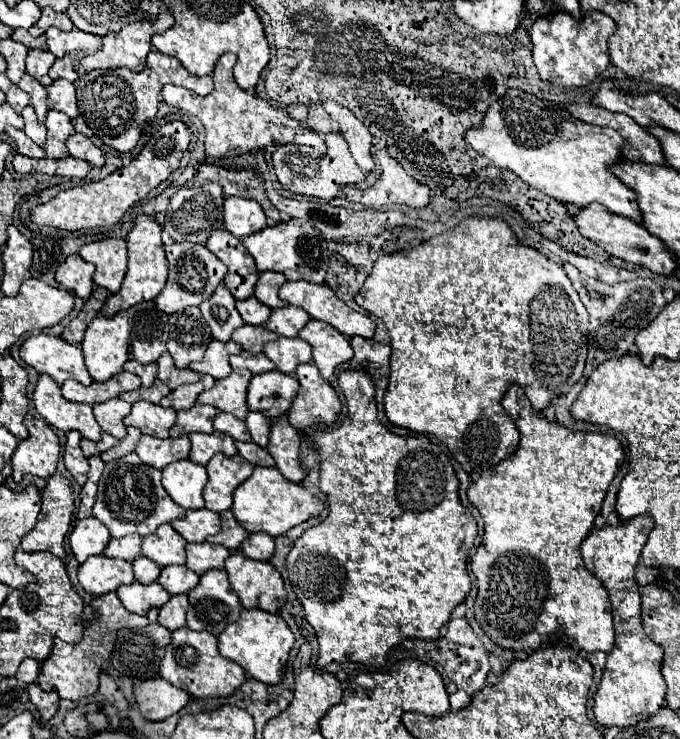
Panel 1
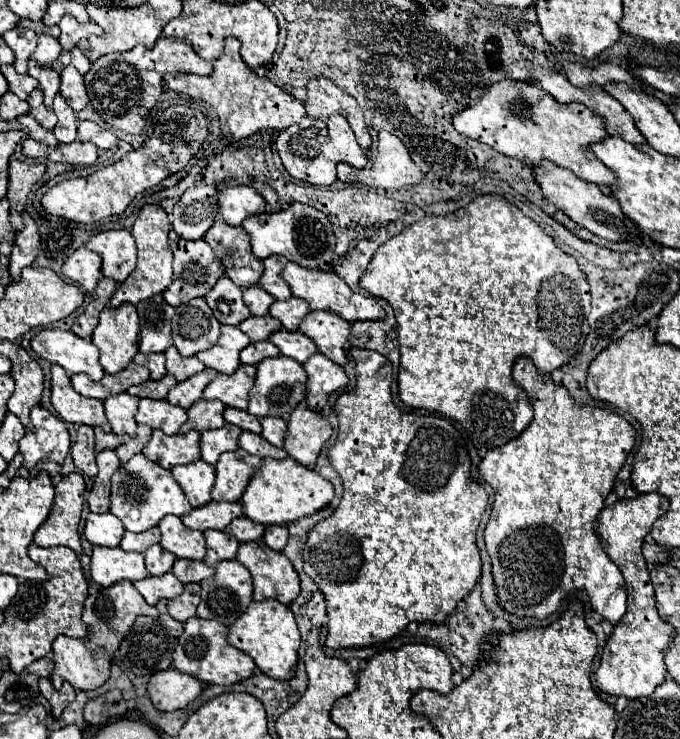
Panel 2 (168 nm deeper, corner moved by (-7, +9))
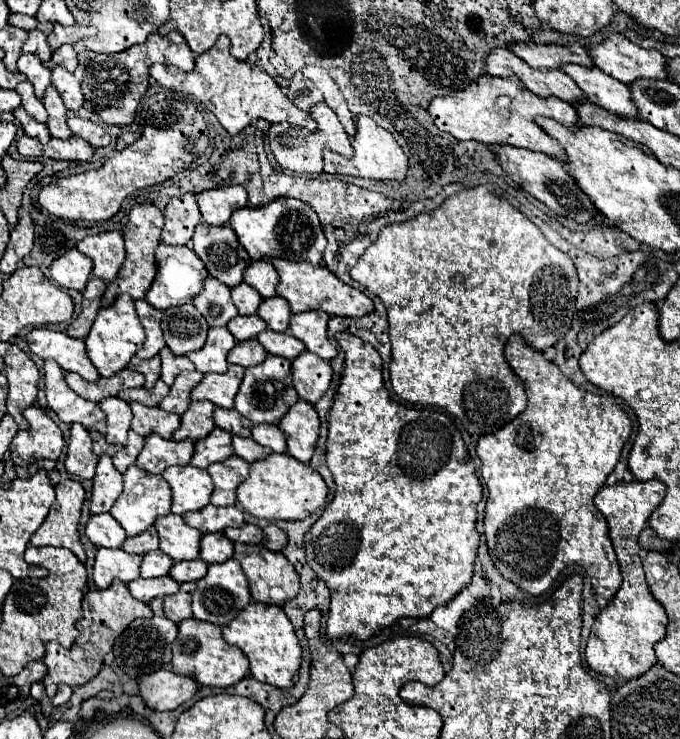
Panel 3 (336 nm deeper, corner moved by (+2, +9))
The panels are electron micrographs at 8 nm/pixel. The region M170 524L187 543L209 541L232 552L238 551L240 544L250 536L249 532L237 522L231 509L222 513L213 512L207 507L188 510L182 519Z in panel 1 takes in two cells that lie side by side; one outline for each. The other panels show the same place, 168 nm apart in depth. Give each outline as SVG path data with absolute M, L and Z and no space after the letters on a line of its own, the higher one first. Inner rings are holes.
M210 508L188 510L182 519L170 522L176 532L179 532L187 543L200 543L220 531L220 513Z
M231 509L220 513L221 528L219 532L208 538L209 543L218 544L228 548L229 551L238 551L240 544L250 536L249 532L239 522Z

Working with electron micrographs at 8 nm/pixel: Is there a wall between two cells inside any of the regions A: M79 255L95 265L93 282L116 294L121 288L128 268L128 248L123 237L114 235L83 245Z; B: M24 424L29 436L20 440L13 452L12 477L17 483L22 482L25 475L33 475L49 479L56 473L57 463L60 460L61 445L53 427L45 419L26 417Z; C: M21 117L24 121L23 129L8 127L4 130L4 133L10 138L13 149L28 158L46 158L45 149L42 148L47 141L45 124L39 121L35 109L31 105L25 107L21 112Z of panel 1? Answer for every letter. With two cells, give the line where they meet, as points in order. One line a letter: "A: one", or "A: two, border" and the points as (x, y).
A: one
B: one
C: two, border (22, 129), (31, 138), (41, 147)

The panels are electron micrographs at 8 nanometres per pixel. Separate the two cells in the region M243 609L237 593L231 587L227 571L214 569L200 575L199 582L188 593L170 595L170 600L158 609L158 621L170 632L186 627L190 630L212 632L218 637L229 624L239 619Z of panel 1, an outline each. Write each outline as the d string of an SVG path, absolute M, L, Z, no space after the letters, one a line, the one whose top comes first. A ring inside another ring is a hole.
M225 569L208 570L200 575L199 582L187 593L188 610L186 613L186 628L196 631L212 632L215 637L221 635L223 630L239 619L243 606L237 593L231 587L229 577Z
M187 593L170 595L170 600L158 609L159 624L170 632L186 627L188 606Z

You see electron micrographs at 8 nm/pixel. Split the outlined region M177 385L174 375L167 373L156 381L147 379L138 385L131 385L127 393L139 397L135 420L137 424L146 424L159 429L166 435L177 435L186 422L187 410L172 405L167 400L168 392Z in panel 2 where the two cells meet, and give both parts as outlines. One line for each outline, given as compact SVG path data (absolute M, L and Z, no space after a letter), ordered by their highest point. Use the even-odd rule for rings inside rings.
M167 373L162 379L156 381L147 379L138 385L131 385L127 389L127 393L139 398L149 398L156 400L167 400L168 392L172 387L177 385L174 375Z
M139 398L135 416L137 424L146 424L166 435L177 435L187 419L187 410L172 405L168 400Z

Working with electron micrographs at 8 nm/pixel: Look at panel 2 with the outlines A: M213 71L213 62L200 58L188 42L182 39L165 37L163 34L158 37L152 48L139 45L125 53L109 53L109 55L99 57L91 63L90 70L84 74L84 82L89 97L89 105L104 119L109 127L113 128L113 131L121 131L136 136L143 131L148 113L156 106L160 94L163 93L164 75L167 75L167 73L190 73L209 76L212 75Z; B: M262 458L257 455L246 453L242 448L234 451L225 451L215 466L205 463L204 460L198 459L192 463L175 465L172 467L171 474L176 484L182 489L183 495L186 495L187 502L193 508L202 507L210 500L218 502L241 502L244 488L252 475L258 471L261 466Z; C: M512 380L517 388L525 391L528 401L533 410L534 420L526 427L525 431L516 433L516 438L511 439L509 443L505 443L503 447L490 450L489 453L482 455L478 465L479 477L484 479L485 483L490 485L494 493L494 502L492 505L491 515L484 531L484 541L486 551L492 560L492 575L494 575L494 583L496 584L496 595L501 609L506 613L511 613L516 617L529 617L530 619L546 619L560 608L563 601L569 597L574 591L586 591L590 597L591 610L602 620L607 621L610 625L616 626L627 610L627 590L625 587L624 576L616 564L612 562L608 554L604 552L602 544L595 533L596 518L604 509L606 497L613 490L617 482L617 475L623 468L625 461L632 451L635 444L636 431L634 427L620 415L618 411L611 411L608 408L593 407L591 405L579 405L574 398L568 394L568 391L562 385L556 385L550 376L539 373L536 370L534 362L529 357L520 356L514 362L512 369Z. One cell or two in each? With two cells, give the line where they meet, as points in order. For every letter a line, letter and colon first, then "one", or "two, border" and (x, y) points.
A: one
B: two, border (215, 466), (215, 479), (210, 492), (212, 499)
C: one

